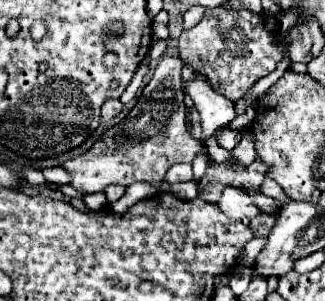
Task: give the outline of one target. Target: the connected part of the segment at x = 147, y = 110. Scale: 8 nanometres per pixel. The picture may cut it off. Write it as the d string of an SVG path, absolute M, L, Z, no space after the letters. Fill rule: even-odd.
M164 56L128 116L112 130L104 132L90 152L64 162L64 168L72 176L72 186L84 194L100 192L108 184L130 186L132 182L148 182L160 188L170 166L192 162L194 156L202 150L204 148L200 140L190 136L186 124L182 60L178 56Z

